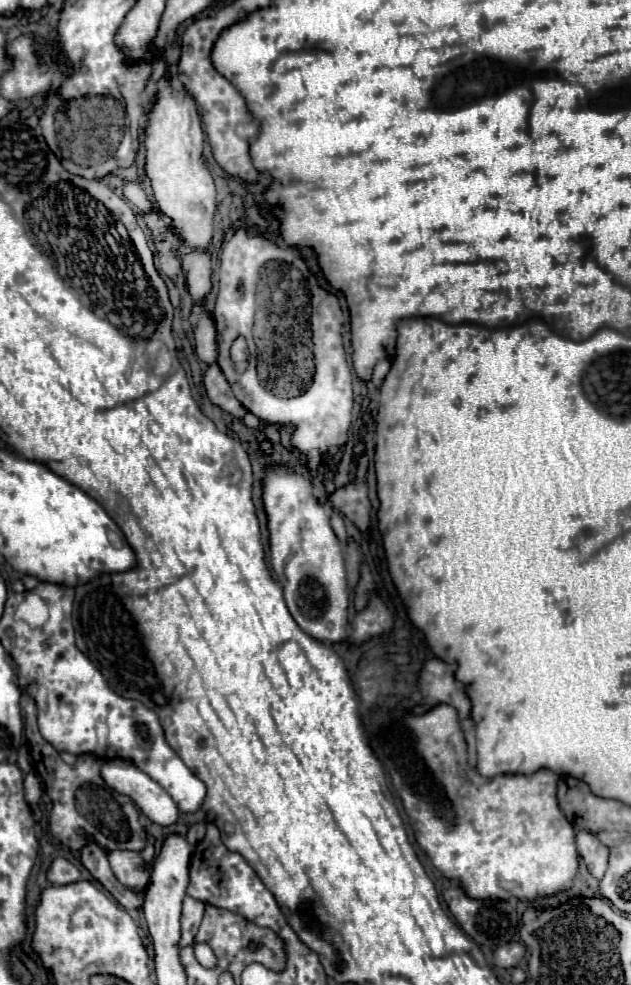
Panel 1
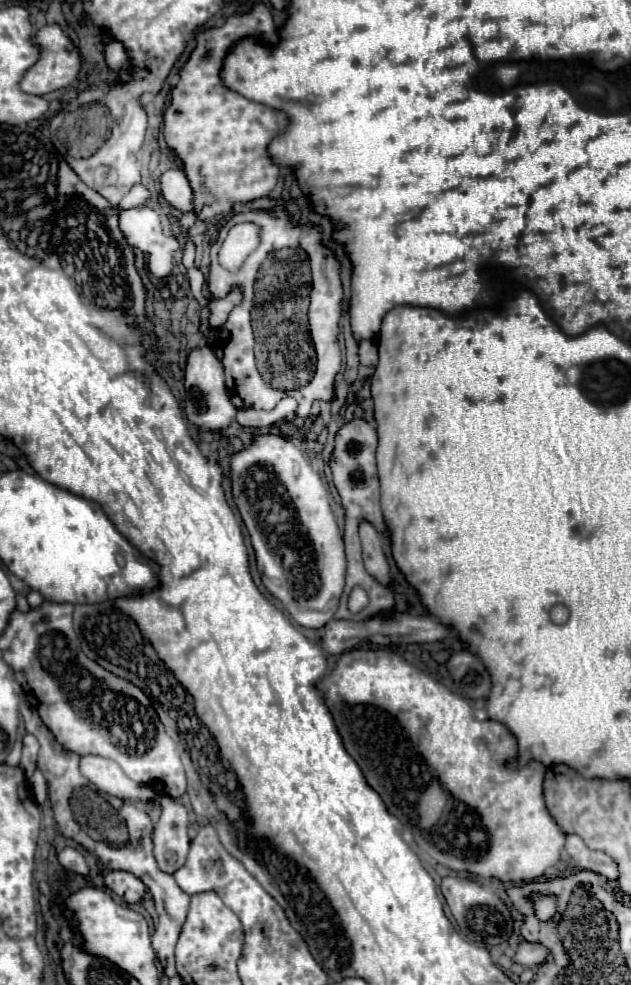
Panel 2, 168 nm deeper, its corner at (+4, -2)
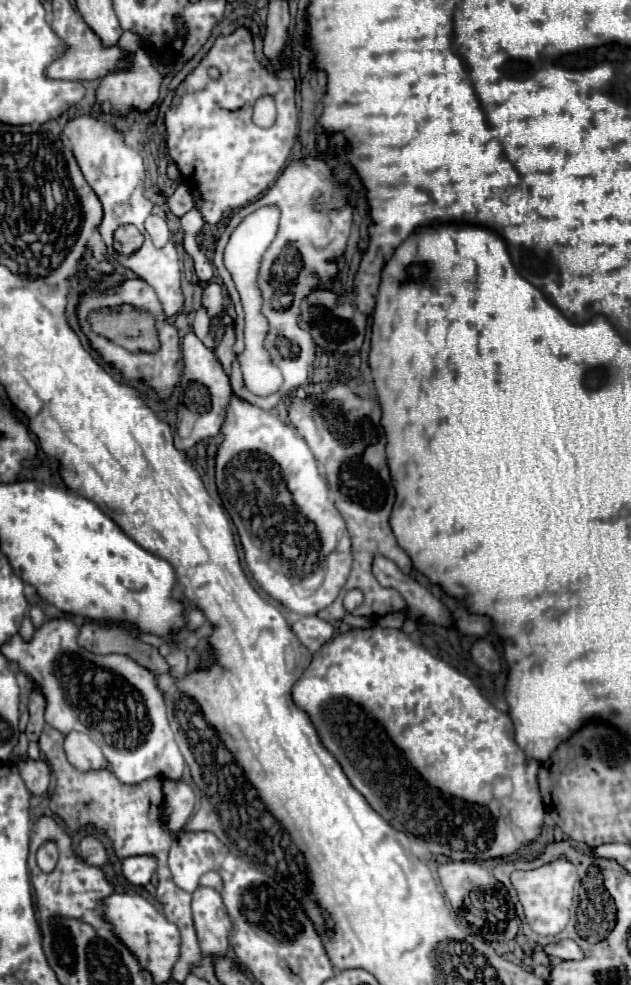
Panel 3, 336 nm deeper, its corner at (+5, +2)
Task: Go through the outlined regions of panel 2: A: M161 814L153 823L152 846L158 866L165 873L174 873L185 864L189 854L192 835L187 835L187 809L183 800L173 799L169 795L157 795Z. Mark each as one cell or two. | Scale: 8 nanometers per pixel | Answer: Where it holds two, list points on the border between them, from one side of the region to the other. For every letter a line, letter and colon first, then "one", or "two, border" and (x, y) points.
A: one

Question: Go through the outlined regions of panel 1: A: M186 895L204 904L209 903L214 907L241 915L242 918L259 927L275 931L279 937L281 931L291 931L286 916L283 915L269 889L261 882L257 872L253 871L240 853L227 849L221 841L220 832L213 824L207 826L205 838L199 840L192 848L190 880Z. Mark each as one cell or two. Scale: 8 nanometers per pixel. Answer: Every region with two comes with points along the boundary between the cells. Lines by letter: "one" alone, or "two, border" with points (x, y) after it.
A: one

